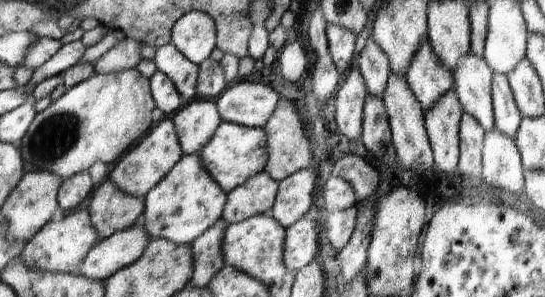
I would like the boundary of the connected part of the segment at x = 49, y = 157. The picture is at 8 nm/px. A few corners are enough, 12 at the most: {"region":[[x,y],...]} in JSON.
{"region":[[96,74],[37,112],[26,173],[115,163],[151,127],[151,79]]}

